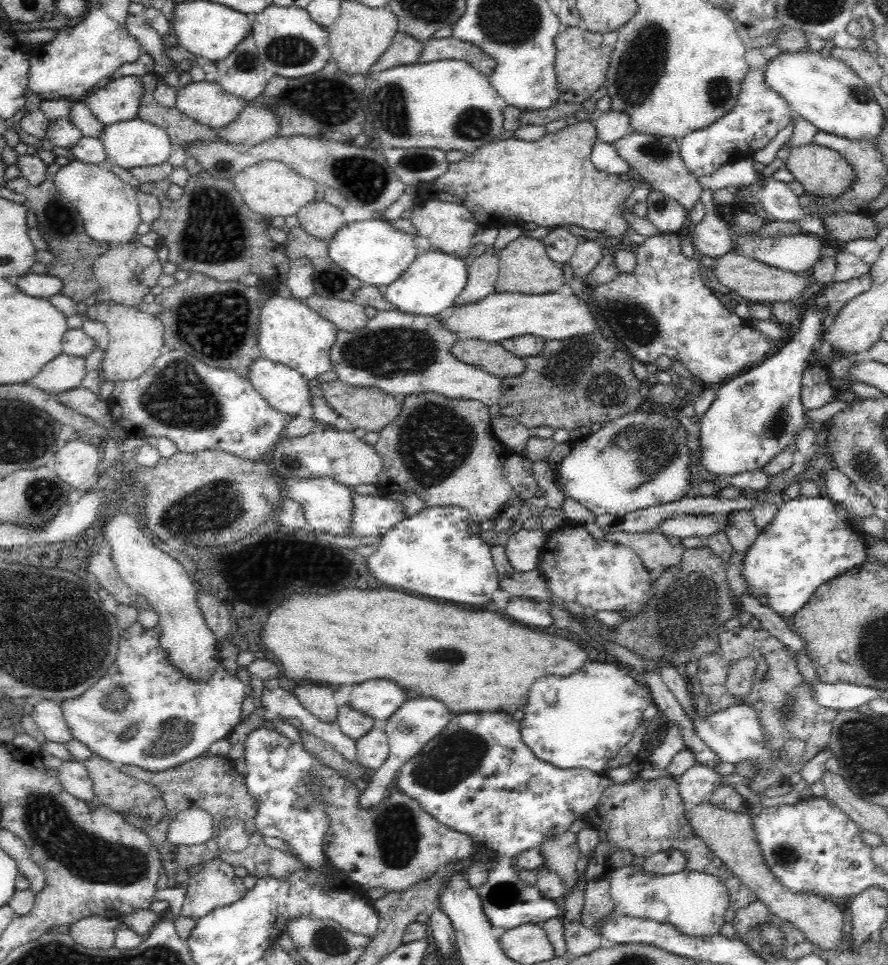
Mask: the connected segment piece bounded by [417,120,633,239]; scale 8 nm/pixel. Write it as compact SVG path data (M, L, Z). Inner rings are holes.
M588 120L576 126L568 125L568 128L556 133L546 133L540 140L534 142L514 137L502 140L498 138L466 155L463 160L450 163L446 172L433 181L419 183L417 196L421 203L438 199L465 206L481 226L490 220L500 224L523 221L534 223L538 228L552 229L572 225L584 230L596 230L606 235L606 238L620 237L626 233L627 225L618 210L618 204L629 198L633 188L630 188L630 184L618 180L617 175L602 172L590 162L594 140L596 132Z

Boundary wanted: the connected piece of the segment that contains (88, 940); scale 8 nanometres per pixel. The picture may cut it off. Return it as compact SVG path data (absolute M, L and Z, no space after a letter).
M89 915L74 924L69 925L68 935L76 943L86 948L104 949L114 946L114 934L118 930L117 919L108 919L106 916Z

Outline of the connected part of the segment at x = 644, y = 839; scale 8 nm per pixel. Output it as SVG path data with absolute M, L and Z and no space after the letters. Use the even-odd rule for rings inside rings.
M671 773L655 780L640 779L638 782L616 783L601 794L598 804L594 806L596 814L594 814L592 824L598 828L598 818L600 818L600 826L604 824L608 834L607 840L613 844L614 848L628 851L634 857L648 858L669 849L682 851L686 855L685 865L688 869L711 874L723 882L729 894L725 921L732 923L736 911L758 901L758 897L752 890L740 883L740 879L728 869L724 861L717 858L696 834L692 834L693 830L690 830L688 826L689 820L682 816L682 810L676 808L676 804L684 804L684 801L678 793L677 778ZM677 811L680 811L680 818L676 818Z

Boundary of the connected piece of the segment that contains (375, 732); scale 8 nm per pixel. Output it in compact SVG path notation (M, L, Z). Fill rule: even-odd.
M374 726L362 739L356 741L357 757L365 769L378 769L389 754L385 729Z

